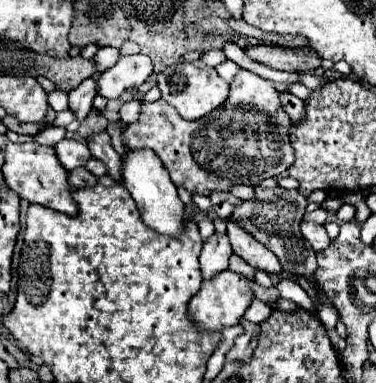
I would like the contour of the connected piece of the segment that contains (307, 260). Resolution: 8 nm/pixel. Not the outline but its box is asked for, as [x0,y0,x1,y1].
[231,189,331,305]

